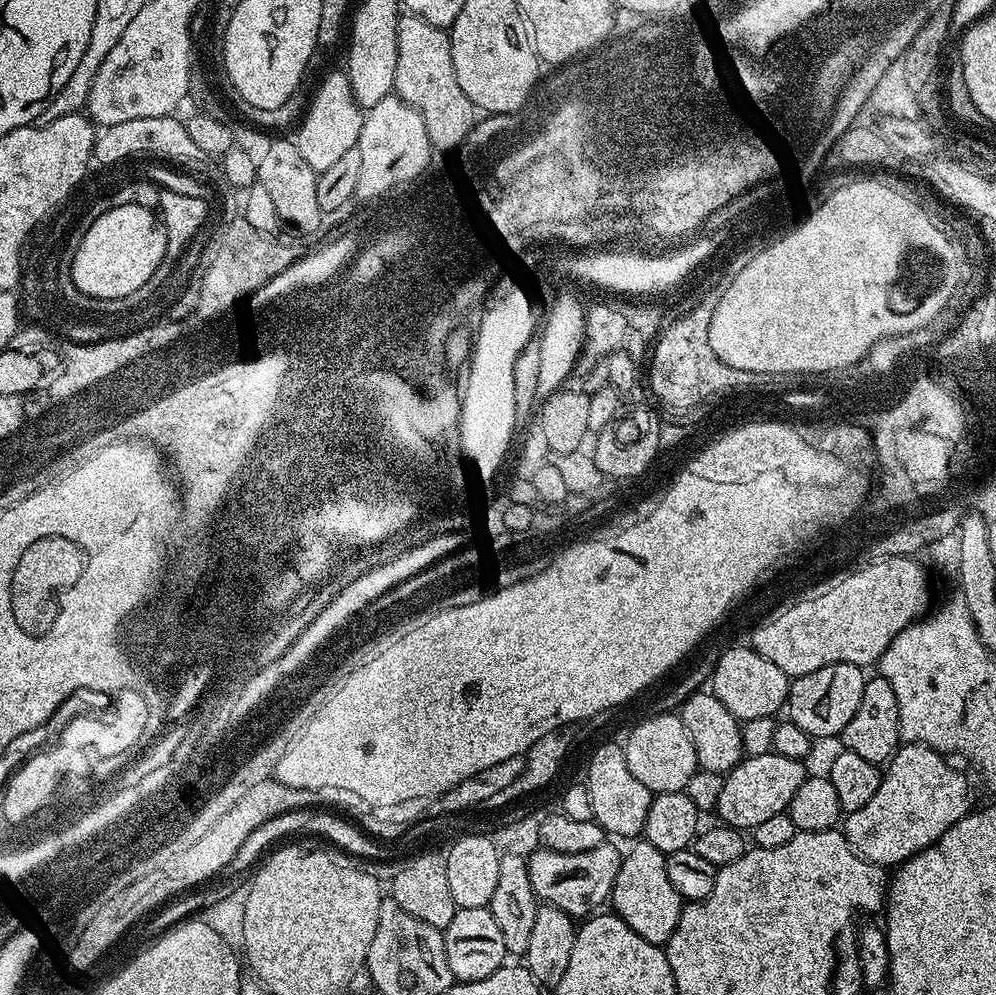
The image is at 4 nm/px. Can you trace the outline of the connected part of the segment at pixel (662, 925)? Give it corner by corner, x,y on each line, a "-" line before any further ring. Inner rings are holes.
643,838
637,839
632,849
623,853
621,868
614,878
610,895
611,911
634,930
646,942
667,945
670,934
674,934
674,926
678,926
678,918
682,901
678,890
666,875
666,856
658,850
658,846
650,846
650,842

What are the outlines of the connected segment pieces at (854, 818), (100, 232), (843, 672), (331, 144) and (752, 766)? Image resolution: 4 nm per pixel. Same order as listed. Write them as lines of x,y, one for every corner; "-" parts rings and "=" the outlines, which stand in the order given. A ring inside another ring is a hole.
905,743
897,748
896,755
887,761
883,769
874,798
870,798
870,802
866,802
862,810
854,810
843,817
844,837
858,856
863,856
872,864
899,866
914,854
936,844
942,838
942,834
950,830
950,826
954,826
954,822
968,815
973,807
968,780
954,765
947,764
944,760
947,759
941,753
927,748
925,744
=
138,205
118,206
102,214
86,231
70,263
71,287
98,299
131,298
161,271
165,254
166,230
159,215
=
831,664
810,674
795,677
788,686
787,719
794,721
809,738
816,736
839,737
840,732
854,718
866,679
865,669
858,664
=
347,71
332,72
320,84
320,89
312,96
308,104
308,113
294,135
298,154
317,174
330,170
330,165
338,162
352,148
360,143
360,131
364,121
364,112
356,103
=
773,751
747,757
723,777
716,799
715,815
720,815
719,819
729,828
751,830
758,826
758,822
766,822
774,818
774,814
787,812
790,798
794,798
798,786
802,786
806,778
804,766
804,760
786,758

